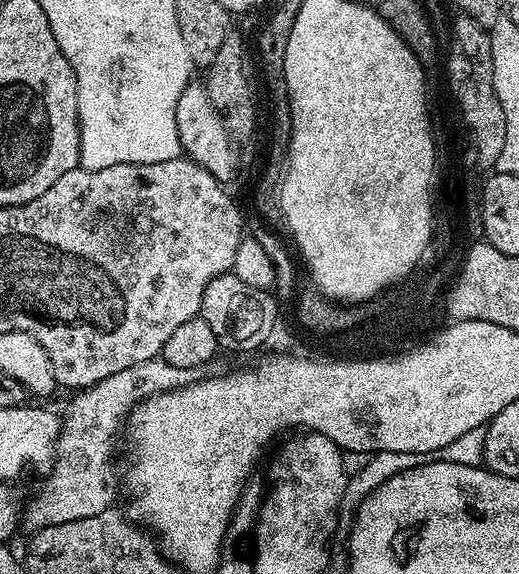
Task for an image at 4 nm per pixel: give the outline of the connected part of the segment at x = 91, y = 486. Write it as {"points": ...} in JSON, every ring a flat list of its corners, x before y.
{"points":[[161,356,152,360,144,360,144,364,132,364,132,368,124,368,124,372,112,372,95,386,79,389,78,394,70,402,70,411,61,423,58,431,58,448,54,456,54,464,50,467,42,487,30,498,30,503,24,506,24,526,30,532,37,532,55,526,68,524,68,520,88,520,88,516,100,516,100,512,111,509,115,505,114,497,120,494,120,478,114,475,114,462,110,457,114,454,114,437,118,429,123,429,128,415,143,398,151,398,154,394,163,394,165,390,175,390,177,386,185,386,191,381,191,371,184,368,172,368]]}

